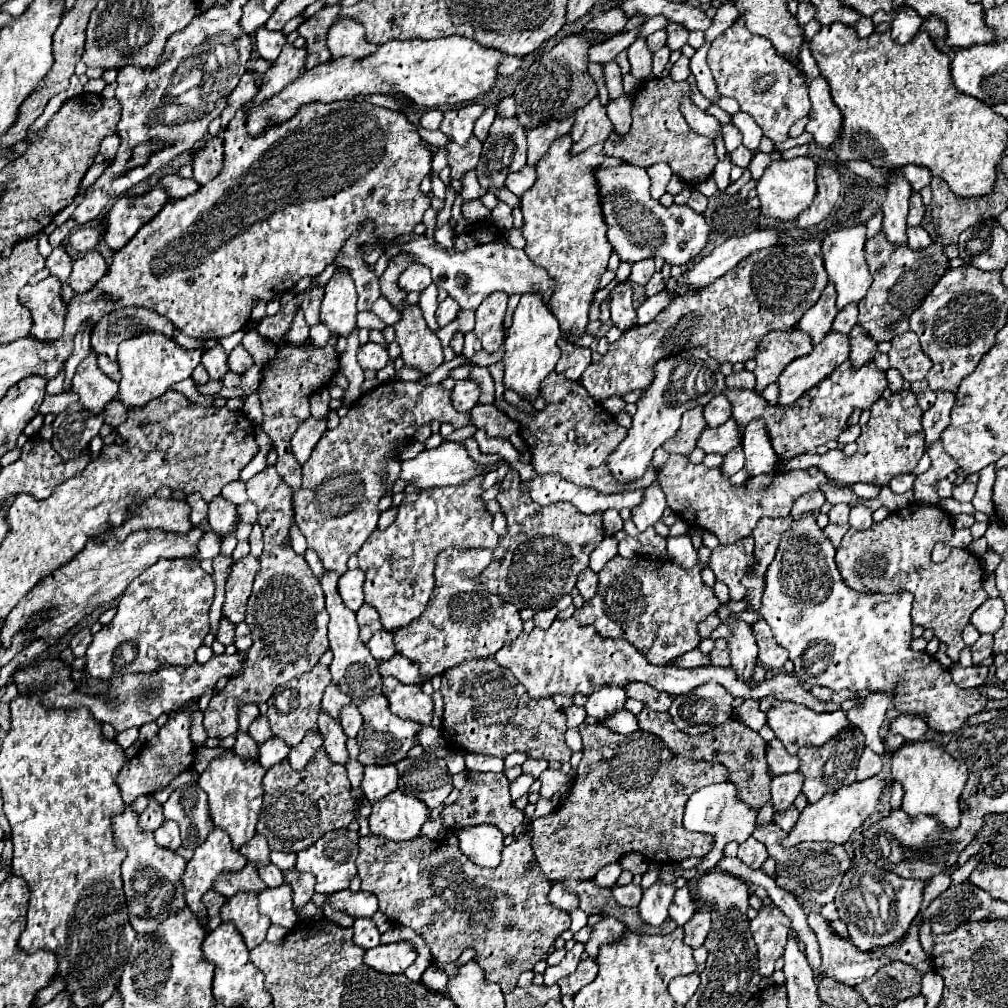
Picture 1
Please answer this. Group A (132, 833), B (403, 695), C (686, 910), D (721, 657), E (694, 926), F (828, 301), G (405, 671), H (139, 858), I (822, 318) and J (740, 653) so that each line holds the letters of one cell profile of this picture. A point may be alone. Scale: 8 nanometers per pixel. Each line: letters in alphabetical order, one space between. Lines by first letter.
A H
B
C
D
E
F I
G
J

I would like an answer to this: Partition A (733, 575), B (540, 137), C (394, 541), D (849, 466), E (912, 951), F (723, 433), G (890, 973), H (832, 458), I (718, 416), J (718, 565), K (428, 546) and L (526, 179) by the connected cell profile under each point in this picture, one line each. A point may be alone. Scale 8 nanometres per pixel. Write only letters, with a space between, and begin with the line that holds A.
A J
B
C K
D H
E
F
G
I
L

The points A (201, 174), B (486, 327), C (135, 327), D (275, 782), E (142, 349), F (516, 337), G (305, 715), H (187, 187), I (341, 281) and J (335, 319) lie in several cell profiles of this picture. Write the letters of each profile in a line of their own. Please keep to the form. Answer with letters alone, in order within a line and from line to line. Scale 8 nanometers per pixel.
A
B
C
D
E
F
G
H
I J

